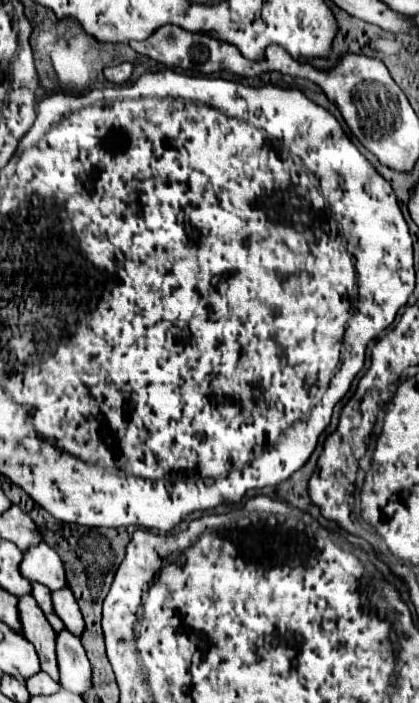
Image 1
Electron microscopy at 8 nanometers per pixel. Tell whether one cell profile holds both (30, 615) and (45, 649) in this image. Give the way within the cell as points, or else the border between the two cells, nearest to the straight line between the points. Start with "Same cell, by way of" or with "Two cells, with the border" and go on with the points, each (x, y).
Same cell, by way of (38, 632)

